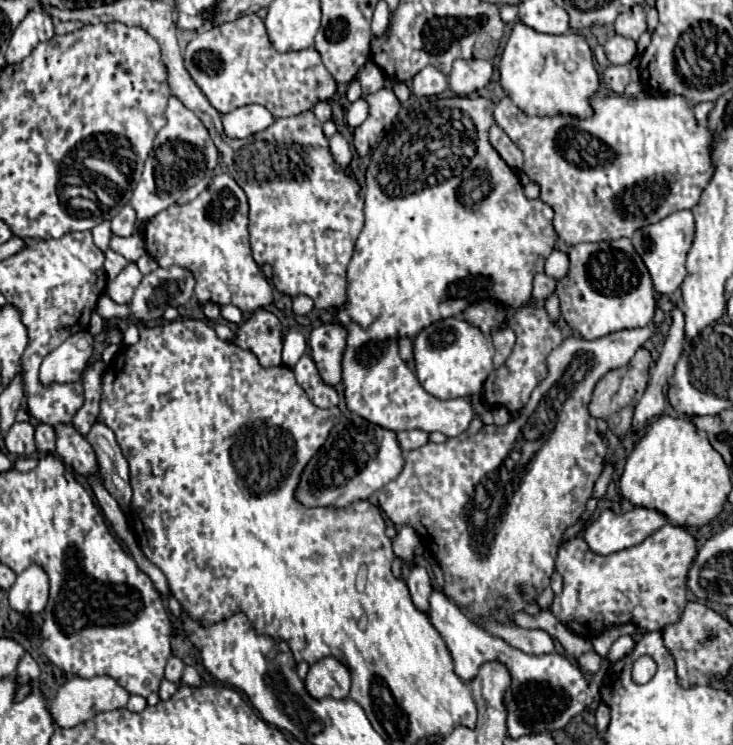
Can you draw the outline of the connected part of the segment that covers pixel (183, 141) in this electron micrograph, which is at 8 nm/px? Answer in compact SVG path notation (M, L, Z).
M170 96L166 108L166 126L158 132L158 138L154 140L154 150L150 152L142 178L130 198L130 204L136 210L138 226L146 224L162 210L166 210L170 204L174 204L188 188L196 186L208 172L212 172L216 164L218 148L214 146L202 120L192 110L188 110L178 98Z

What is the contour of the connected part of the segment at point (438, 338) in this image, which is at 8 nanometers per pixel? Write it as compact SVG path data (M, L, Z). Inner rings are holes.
M446 318L428 326L414 340L416 376L422 388L436 398L468 398L482 392L484 380L492 372L492 338L464 318Z

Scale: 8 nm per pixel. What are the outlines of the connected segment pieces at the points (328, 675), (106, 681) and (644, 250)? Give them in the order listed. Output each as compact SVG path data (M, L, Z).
M322 658L314 666L310 666L304 686L308 694L316 700L336 698L342 700L350 690L350 672L336 658Z
M98 676L98 678L72 678L68 680L64 686L60 686L60 690L56 692L54 700L50 702L50 714L54 724L58 724L60 728L74 728L90 718L94 718L94 714L104 712L104 710L116 710L116 708L126 708L130 694L126 690L122 690L122 686L118 686L118 682L114 682L114 678L110 676Z
M682 210L682 212L674 212L668 218L664 218L662 222L644 226L642 230L638 230L632 236L632 244L636 248L636 252L640 254L642 262L646 264L650 276L652 276L652 284L654 290L662 296L674 296L676 290L680 288L684 276L686 276L686 254L692 246L692 236L694 236L694 218L690 210Z

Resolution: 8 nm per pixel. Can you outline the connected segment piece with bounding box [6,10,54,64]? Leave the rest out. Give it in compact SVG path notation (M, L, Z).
M30 10L28 16L12 34L10 46L6 50L6 62L8 64L22 62L22 58L26 58L38 42L46 42L52 36L54 36L52 18L44 10Z

